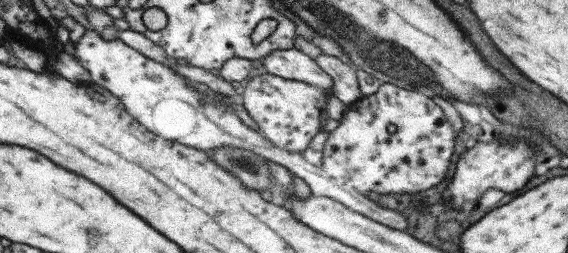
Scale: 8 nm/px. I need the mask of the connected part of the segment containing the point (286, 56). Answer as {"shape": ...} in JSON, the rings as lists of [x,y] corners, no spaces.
{"shape":[[[295,48],[273,50],[265,58],[261,58],[261,64],[273,76],[281,76],[285,80],[295,80],[295,82],[307,82],[317,86],[319,90],[325,90],[327,94],[333,90],[331,76],[325,74],[315,64],[315,60],[311,60],[309,56],[301,54]]]}

